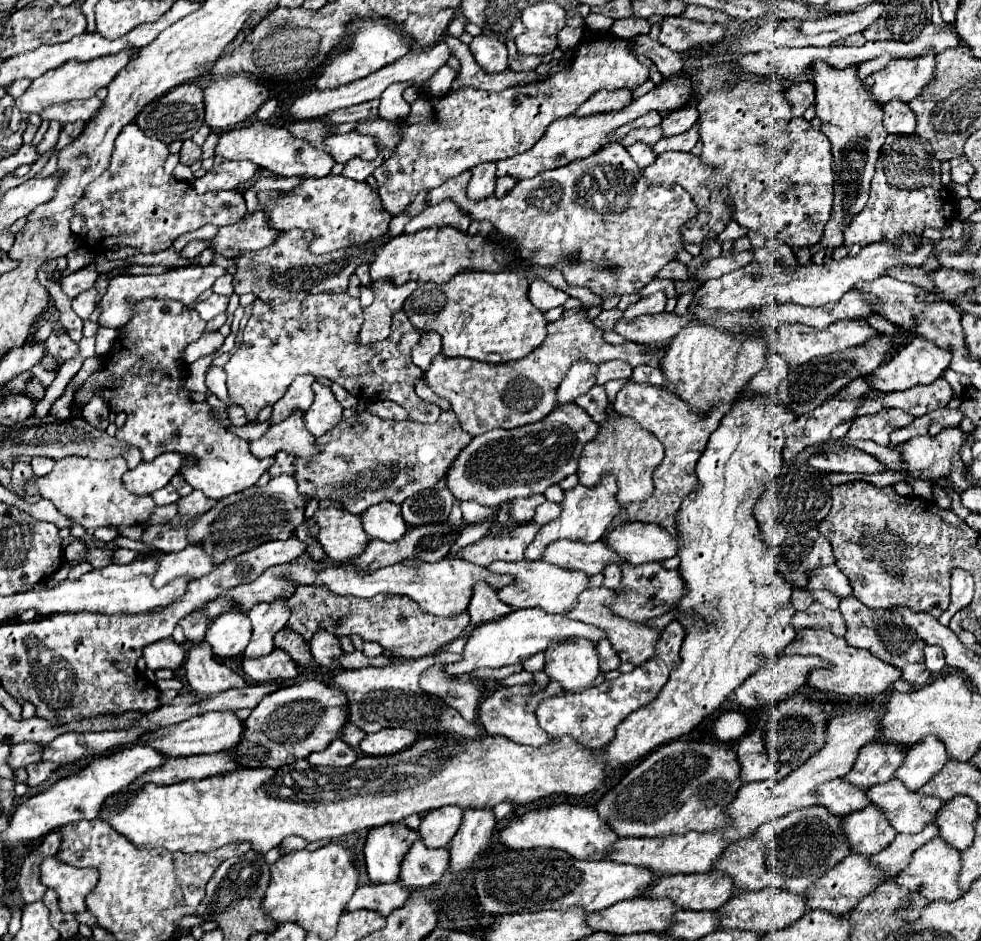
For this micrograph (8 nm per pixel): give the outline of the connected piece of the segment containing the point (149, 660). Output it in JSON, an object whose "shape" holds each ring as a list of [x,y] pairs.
{"shape":[[[162,638],[158,642],[152,642],[150,646],[144,646],[144,660],[150,670],[178,670],[184,664],[184,658],[186,652],[180,644],[174,642],[174,638]]]}

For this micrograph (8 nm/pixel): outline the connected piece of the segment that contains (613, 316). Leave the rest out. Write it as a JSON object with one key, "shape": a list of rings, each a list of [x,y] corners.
{"shape":[[[614,308],[614,310],[602,310],[600,316],[594,320],[594,324],[596,324],[600,330],[610,332],[610,330],[614,330],[614,326],[616,326],[616,322],[618,322],[620,318],[622,318],[622,312],[620,312],[618,308]]]}

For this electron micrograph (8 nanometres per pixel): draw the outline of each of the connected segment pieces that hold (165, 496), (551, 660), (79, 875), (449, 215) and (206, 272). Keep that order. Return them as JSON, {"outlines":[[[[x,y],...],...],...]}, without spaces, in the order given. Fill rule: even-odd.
{"outlines":[[[[166,484],[164,488],[160,488],[160,490],[156,490],[154,494],[152,494],[152,498],[154,498],[154,502],[156,502],[156,506],[166,506],[166,504],[172,504],[172,502],[178,502],[178,492],[176,492],[176,488],[172,486],[172,484]]],[[[590,640],[550,642],[544,670],[550,678],[558,680],[566,692],[582,692],[590,688],[600,674],[596,646],[590,644]]],[[[44,858],[40,864],[40,882],[58,894],[62,912],[78,914],[86,910],[84,898],[98,882],[98,872],[90,868],[68,866],[56,858]]],[[[444,200],[436,206],[428,206],[418,216],[414,216],[404,232],[416,232],[416,230],[424,230],[424,228],[450,226],[450,224],[460,228],[460,230],[468,230],[470,220],[472,220],[470,214],[466,214],[456,202]]],[[[184,266],[184,268],[174,268],[166,274],[160,276],[116,276],[114,280],[110,280],[108,292],[104,294],[100,308],[102,314],[98,318],[98,324],[108,326],[108,328],[122,328],[130,316],[132,316],[132,304],[144,298],[174,298],[180,300],[182,304],[192,304],[204,290],[208,290],[216,278],[224,276],[226,268],[220,266]]]]}

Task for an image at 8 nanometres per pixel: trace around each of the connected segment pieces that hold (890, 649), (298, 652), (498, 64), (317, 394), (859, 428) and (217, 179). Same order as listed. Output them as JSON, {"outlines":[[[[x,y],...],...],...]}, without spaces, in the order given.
{"outlines":[[[[848,596],[840,602],[840,612],[844,614],[844,620],[848,624],[846,642],[854,648],[866,648],[878,656],[880,660],[886,660],[888,664],[894,664],[902,670],[902,678],[908,680],[912,686],[924,686],[930,678],[930,670],[924,664],[924,640],[916,636],[916,632],[906,626],[900,612],[892,610],[870,610],[854,596]]],[[[282,628],[274,636],[274,642],[276,642],[276,648],[290,652],[292,660],[298,666],[314,666],[314,658],[310,656],[310,642],[304,640],[298,632],[294,632],[290,628]]],[[[476,36],[470,44],[470,52],[476,60],[476,64],[486,72],[486,74],[500,74],[508,66],[508,52],[506,44],[494,38],[486,36]]],[[[314,382],[312,390],[314,390],[314,402],[304,414],[304,422],[314,436],[322,436],[342,420],[342,406],[334,398],[332,390],[322,386],[320,382]]],[[[882,410],[874,416],[858,416],[852,420],[852,426],[846,434],[850,440],[874,440],[880,446],[890,444],[890,434],[906,424],[910,424],[914,416],[902,410]]],[[[222,162],[214,170],[206,172],[206,176],[198,178],[192,186],[198,194],[218,192],[218,190],[232,190],[234,186],[250,180],[256,174],[258,166],[250,162]]]]}

